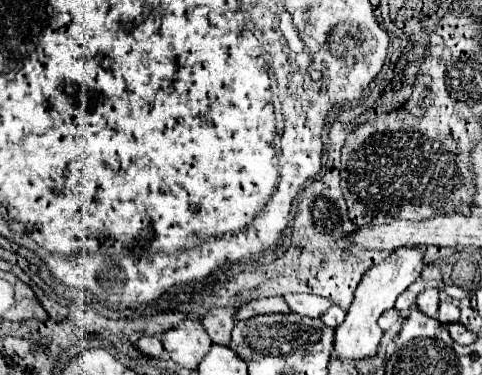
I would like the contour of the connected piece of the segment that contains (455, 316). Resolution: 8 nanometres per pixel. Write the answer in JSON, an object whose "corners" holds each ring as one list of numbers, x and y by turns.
{"corners":[[441,303,439,305,439,319,443,323,451,323,451,321,459,321,459,307,453,303]]}

